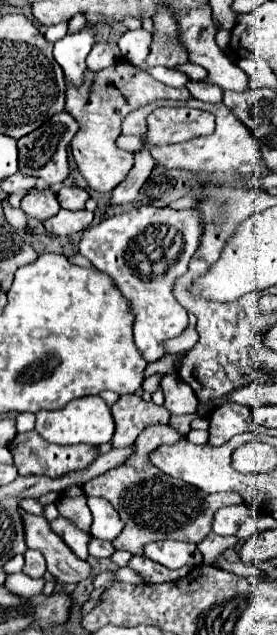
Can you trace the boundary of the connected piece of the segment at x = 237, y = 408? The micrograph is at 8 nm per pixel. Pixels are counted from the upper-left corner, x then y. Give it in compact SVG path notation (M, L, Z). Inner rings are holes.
M229 403L217 407L209 415L209 445L217 447L227 443L233 435L251 429L251 409L245 405Z

